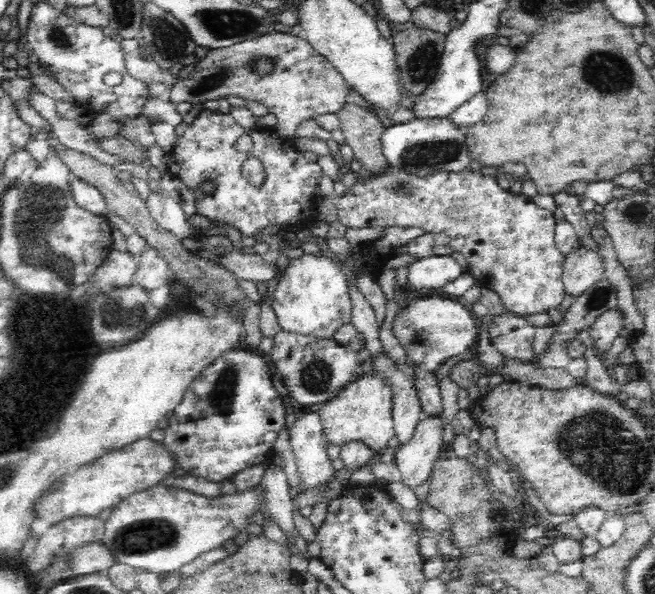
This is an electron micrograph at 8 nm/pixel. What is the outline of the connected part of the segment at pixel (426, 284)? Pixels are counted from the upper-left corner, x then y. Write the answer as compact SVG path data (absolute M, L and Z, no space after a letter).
M430 255L420 257L410 264L408 269L408 287L410 289L438 290L449 282L454 282L463 273L463 269L452 255Z

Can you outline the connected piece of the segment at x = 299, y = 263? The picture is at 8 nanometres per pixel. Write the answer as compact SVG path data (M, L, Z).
M412 226L384 228L378 238L353 246L345 257L338 257L328 248L320 254L295 252L279 274L278 286L274 290L272 308L280 328L316 338L332 337L338 328L351 322L350 286L357 284L356 274L369 274L378 281L381 267L390 256L422 234L425 234L424 230Z

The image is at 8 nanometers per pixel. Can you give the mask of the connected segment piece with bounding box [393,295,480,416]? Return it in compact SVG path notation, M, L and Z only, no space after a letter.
M428 296L410 300L404 309L399 308L393 323L393 332L400 346L408 353L408 359L414 366L413 387L416 389L423 414L442 413L438 372L446 360L452 356L464 354L472 350L478 343L480 327L472 318L472 312L449 296Z

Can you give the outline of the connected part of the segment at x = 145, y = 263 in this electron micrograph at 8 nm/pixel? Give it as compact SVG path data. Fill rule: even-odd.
M148 248L138 259L139 267L135 272L140 287L148 293L171 282L172 272L169 263L164 260L154 248Z

